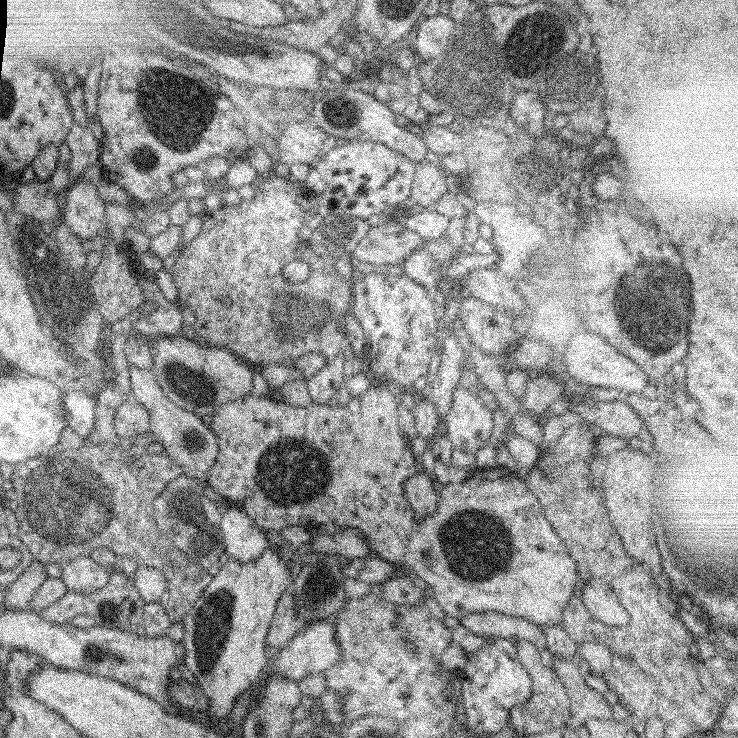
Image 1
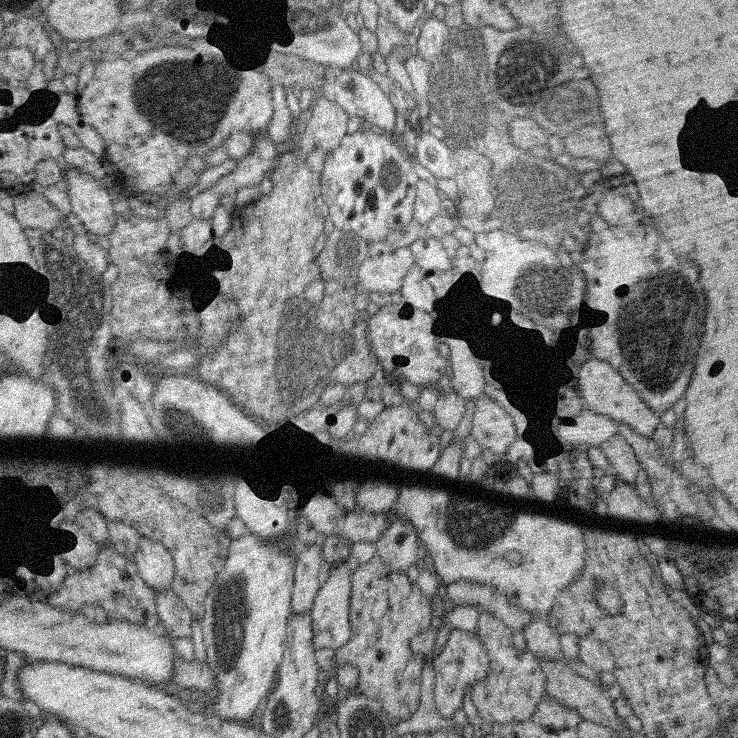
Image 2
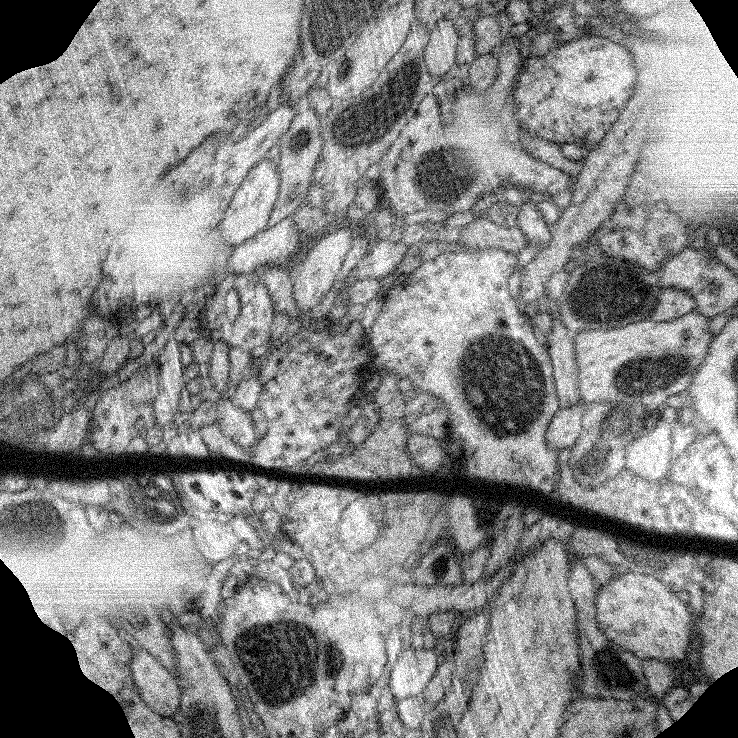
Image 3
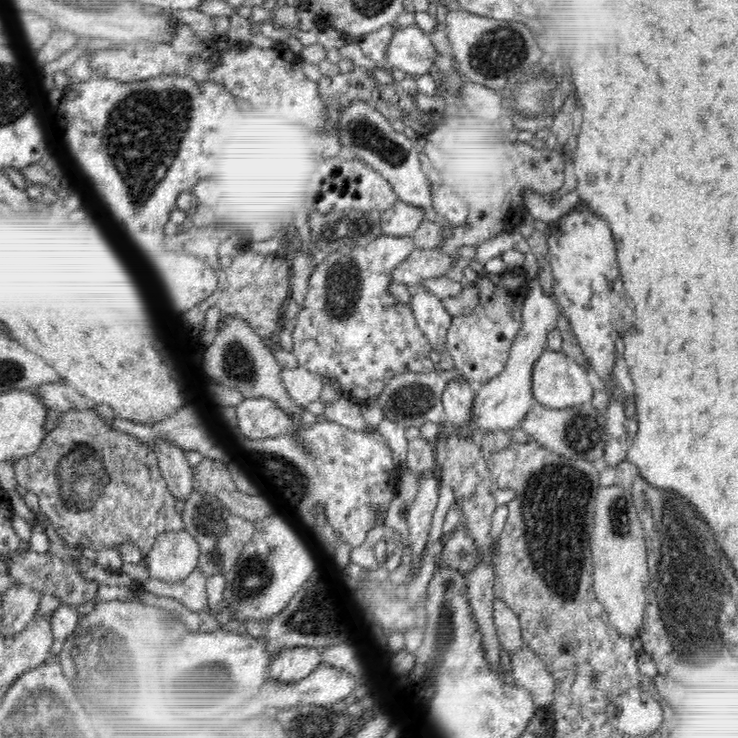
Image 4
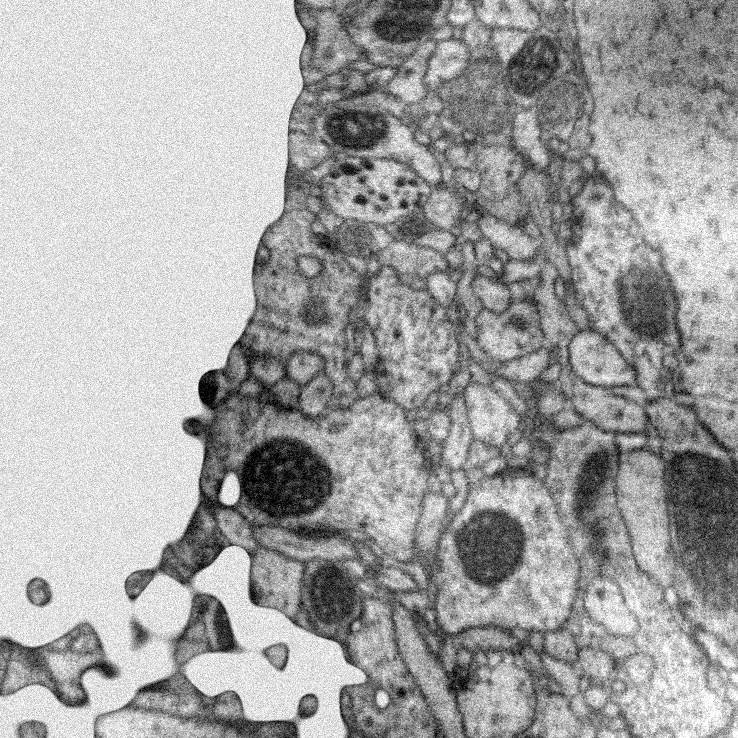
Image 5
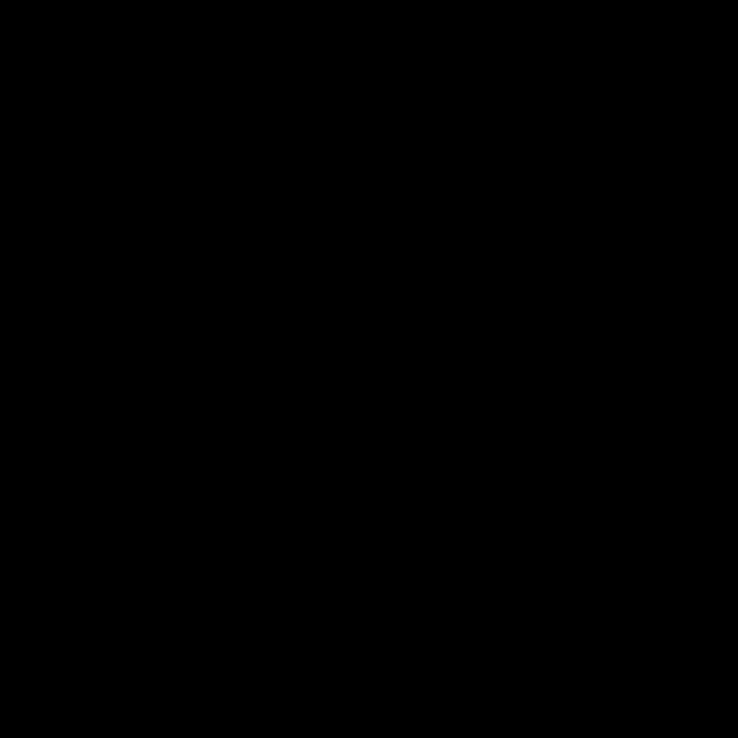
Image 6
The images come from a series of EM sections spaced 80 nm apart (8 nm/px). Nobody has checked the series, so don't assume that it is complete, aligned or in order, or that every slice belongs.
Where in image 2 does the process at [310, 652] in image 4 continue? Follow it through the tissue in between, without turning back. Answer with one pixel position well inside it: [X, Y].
[307, 577]

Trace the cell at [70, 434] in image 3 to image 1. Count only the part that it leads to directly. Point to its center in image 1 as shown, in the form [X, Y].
[528, 110]

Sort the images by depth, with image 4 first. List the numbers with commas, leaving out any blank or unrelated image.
4, 3, 5, 1, 2

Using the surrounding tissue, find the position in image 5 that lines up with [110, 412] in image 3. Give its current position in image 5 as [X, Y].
[511, 170]

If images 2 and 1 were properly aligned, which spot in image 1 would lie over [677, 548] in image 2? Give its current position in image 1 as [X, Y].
[676, 550]

